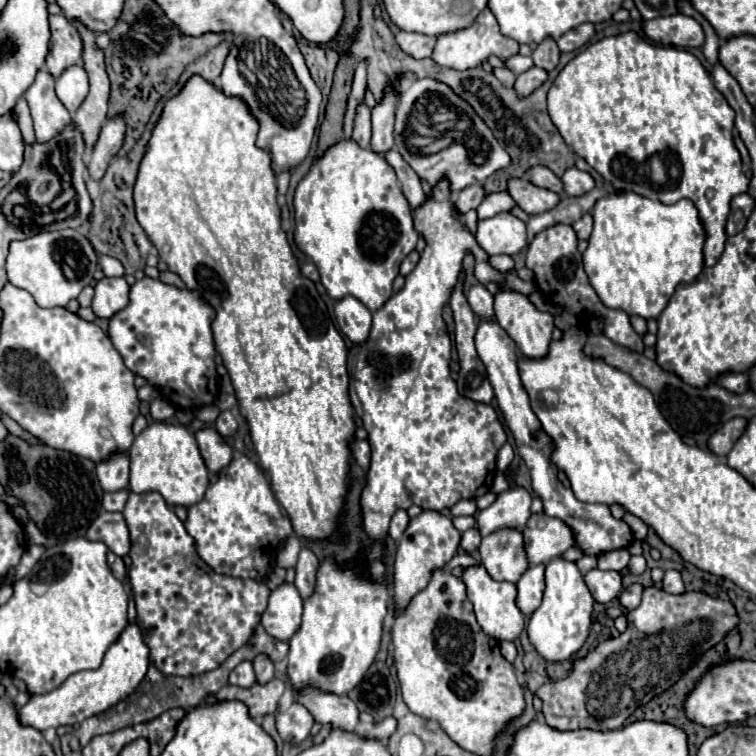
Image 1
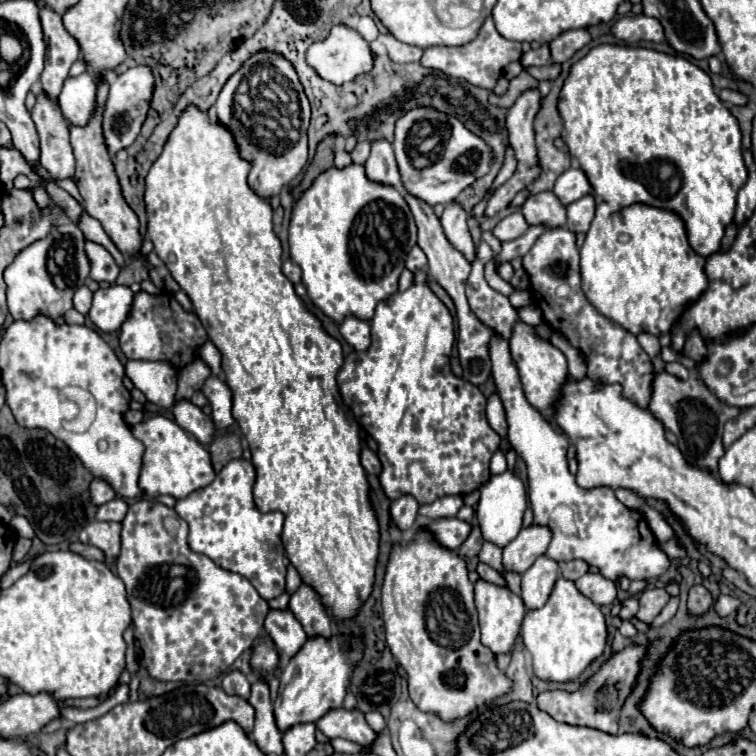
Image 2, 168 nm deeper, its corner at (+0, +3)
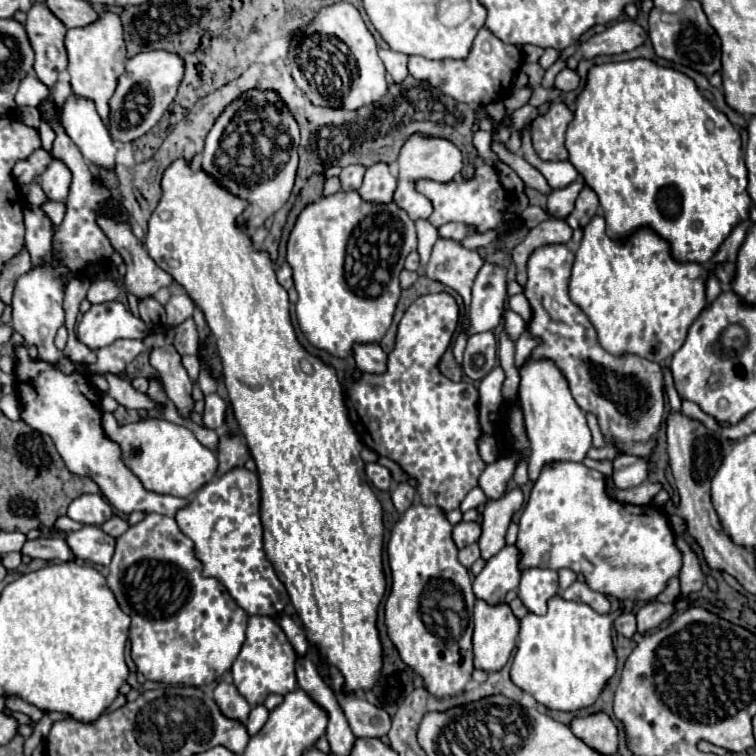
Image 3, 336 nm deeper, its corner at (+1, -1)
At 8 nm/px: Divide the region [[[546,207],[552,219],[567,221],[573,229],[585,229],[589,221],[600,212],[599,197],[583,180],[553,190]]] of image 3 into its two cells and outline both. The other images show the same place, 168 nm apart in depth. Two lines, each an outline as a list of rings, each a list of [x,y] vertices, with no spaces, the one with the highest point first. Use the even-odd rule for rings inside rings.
[[[583,180],[570,184],[566,188],[553,190],[547,200],[547,212],[554,220],[567,221],[573,213],[579,191],[583,188]]]
[[[584,184],[577,196],[575,209],[569,218],[567,218],[567,224],[573,229],[585,229],[585,226],[589,224],[589,221],[595,217],[596,214],[599,214],[599,207],[599,197],[591,187]]]

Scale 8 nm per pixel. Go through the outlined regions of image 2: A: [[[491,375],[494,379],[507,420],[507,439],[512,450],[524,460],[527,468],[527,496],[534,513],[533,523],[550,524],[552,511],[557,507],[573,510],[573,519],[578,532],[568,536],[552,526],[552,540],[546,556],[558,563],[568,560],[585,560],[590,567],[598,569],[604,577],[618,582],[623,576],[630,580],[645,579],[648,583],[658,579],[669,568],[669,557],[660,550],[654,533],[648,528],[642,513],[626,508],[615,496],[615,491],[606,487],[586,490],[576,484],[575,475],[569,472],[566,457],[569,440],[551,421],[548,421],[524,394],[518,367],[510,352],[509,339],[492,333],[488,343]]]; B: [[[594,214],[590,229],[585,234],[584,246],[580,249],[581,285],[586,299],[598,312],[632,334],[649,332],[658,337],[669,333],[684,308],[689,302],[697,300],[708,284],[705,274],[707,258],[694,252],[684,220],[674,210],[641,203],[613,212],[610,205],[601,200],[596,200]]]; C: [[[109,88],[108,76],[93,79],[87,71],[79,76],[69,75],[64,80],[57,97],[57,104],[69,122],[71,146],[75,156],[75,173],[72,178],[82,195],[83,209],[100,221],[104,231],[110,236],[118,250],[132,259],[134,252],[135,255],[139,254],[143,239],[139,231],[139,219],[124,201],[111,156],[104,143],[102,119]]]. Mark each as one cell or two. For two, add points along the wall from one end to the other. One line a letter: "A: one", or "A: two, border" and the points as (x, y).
A: one
B: one
C: two, border (95, 79), (96, 91), (90, 117), (85, 124), (69, 125)

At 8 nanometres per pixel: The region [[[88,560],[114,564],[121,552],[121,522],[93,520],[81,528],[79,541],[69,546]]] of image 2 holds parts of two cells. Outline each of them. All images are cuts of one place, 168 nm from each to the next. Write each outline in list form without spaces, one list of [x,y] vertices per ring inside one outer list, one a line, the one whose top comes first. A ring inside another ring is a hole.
[[[93,520],[81,528],[79,541],[103,550],[112,565],[121,552],[121,522]]]
[[[74,542],[69,546],[69,550],[79,553],[88,560],[97,560],[98,562],[107,562],[107,557],[103,550],[97,548],[97,546],[91,546],[91,544],[84,544],[83,542]]]

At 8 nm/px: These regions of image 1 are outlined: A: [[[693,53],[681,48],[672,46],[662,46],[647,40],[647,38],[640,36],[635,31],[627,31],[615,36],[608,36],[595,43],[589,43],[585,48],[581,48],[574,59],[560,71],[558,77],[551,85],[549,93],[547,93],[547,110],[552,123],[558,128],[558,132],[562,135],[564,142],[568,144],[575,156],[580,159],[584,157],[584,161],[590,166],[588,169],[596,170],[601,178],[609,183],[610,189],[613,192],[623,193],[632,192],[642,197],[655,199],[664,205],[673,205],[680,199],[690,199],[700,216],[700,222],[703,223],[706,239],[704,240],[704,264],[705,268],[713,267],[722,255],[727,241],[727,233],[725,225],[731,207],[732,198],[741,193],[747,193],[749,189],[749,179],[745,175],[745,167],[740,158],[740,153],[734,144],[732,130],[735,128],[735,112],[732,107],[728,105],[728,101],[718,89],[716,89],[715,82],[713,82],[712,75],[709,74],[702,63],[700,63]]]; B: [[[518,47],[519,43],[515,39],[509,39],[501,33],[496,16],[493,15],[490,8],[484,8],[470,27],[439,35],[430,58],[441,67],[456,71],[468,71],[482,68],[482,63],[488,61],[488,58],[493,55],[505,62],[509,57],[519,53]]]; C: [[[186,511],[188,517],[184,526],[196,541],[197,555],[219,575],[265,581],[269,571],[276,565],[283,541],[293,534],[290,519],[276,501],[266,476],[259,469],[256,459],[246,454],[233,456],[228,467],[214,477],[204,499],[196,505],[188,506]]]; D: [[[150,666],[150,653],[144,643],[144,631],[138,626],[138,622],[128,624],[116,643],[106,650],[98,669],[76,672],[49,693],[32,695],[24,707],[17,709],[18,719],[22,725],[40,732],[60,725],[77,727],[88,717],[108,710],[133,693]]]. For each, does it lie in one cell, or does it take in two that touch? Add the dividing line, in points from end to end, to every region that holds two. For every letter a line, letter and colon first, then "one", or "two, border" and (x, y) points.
A: one
B: one
C: one
D: one

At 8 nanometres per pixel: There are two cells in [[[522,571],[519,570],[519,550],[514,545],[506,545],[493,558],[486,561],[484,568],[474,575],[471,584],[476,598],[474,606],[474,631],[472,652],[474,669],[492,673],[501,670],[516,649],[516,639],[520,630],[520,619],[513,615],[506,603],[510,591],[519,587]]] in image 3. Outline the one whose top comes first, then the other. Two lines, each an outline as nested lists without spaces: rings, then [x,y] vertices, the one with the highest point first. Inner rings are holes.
[[[514,545],[504,546],[472,578],[471,588],[476,601],[484,600],[491,607],[506,603],[508,592],[516,591],[519,587],[521,574],[519,550]]]
[[[478,600],[474,606],[474,631],[472,636],[472,652],[474,669],[492,673],[501,670],[510,660],[513,651],[516,649],[516,639],[520,630],[520,619],[513,615],[508,603],[498,604],[498,607],[491,607]]]

